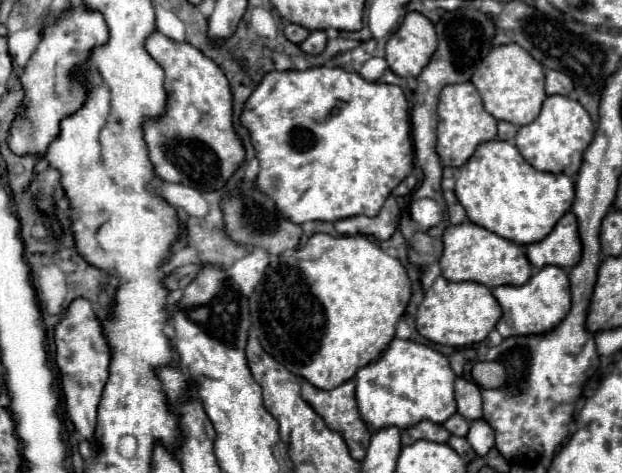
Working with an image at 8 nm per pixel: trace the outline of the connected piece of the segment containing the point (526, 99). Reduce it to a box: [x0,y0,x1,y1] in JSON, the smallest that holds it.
[471,43,545,127]

